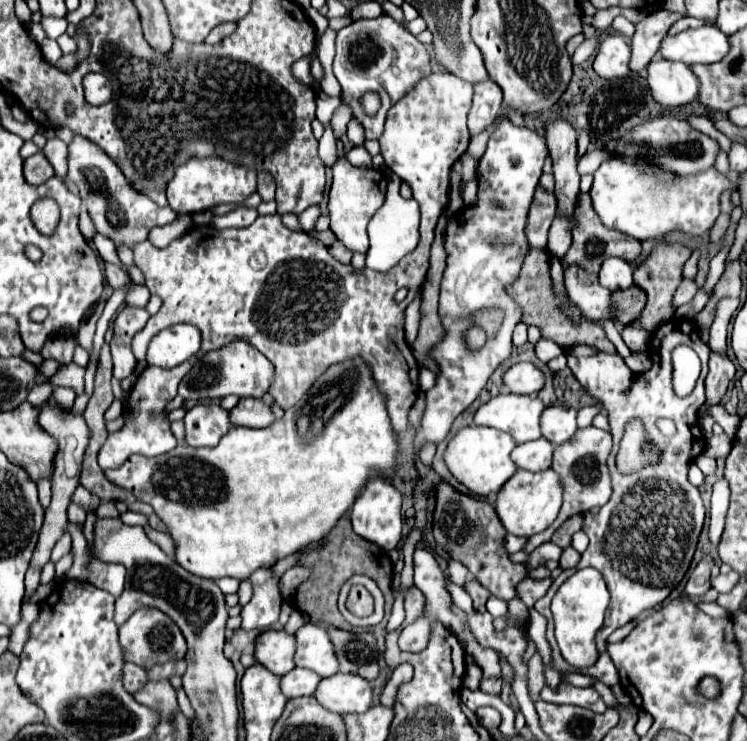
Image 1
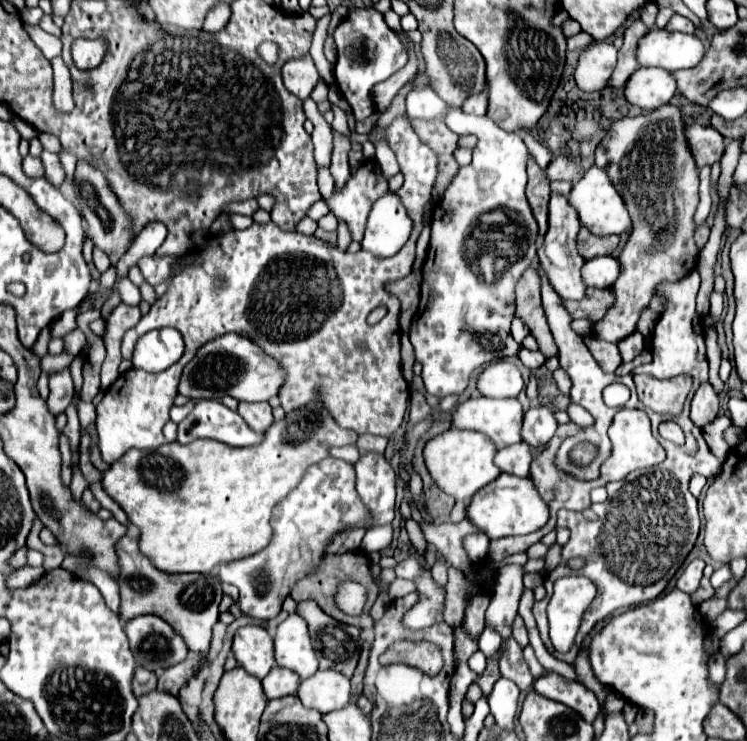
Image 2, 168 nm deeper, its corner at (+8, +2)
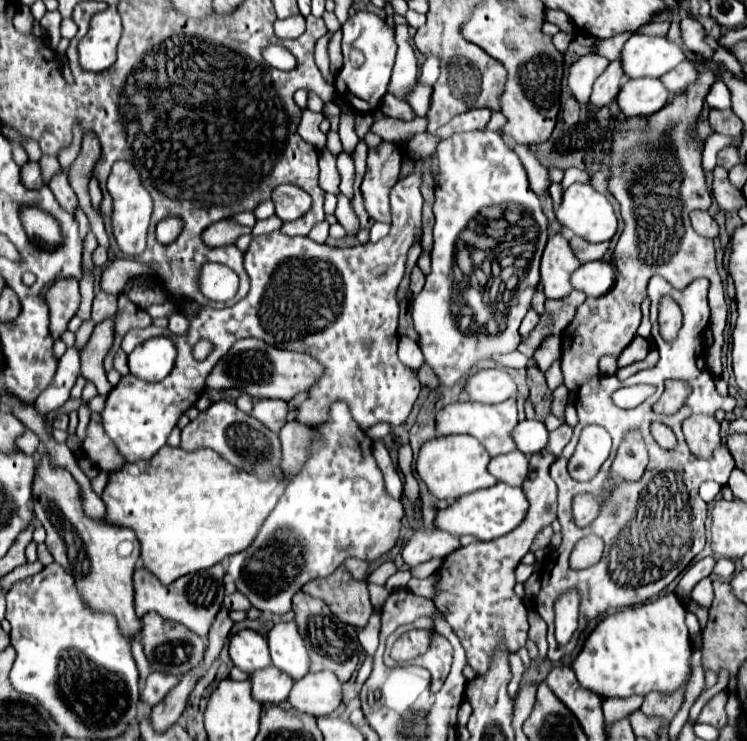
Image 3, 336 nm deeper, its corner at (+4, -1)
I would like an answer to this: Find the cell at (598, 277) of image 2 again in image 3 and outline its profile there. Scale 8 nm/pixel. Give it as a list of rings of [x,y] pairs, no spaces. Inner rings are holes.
[[[596,260],[590,264],[580,264],[578,270],[572,274],[570,282],[574,290],[598,298],[600,294],[606,294],[606,290],[610,290],[614,278],[616,278],[614,268],[604,260]]]

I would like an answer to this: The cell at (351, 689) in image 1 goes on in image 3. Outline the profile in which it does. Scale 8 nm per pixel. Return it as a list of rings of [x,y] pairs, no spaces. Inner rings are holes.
[[[330,670],[306,674],[294,682],[288,702],[298,712],[312,714],[316,718],[328,716],[342,704],[342,684]]]

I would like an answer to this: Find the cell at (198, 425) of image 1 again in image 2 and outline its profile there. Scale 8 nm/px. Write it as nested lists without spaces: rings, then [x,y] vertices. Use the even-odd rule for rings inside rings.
[[[202,399],[178,423],[178,443],[192,443],[196,439],[216,439],[230,447],[248,447],[250,443],[260,443],[262,435],[254,433],[236,411],[220,401]]]

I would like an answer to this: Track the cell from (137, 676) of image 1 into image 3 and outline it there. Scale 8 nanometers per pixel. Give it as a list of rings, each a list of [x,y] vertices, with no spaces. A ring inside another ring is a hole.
[[[152,672],[148,678],[146,678],[146,684],[142,688],[142,698],[150,704],[150,706],[156,706],[158,702],[164,700],[164,696],[178,684],[178,676],[172,676],[172,674],[162,674],[162,672]]]

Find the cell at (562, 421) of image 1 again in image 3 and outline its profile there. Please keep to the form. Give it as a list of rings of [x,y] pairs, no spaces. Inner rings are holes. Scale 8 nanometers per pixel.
[[[522,420],[522,422],[516,424],[516,428],[512,432],[512,438],[516,442],[516,448],[522,454],[532,456],[546,446],[548,430],[546,430],[542,420]]]

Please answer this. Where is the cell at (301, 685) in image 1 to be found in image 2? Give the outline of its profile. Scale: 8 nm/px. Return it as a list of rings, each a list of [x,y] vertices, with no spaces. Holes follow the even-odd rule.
[[[274,667],[264,679],[262,687],[268,699],[278,699],[286,695],[296,695],[300,685],[300,677],[294,675],[294,671],[284,669],[284,667]]]

